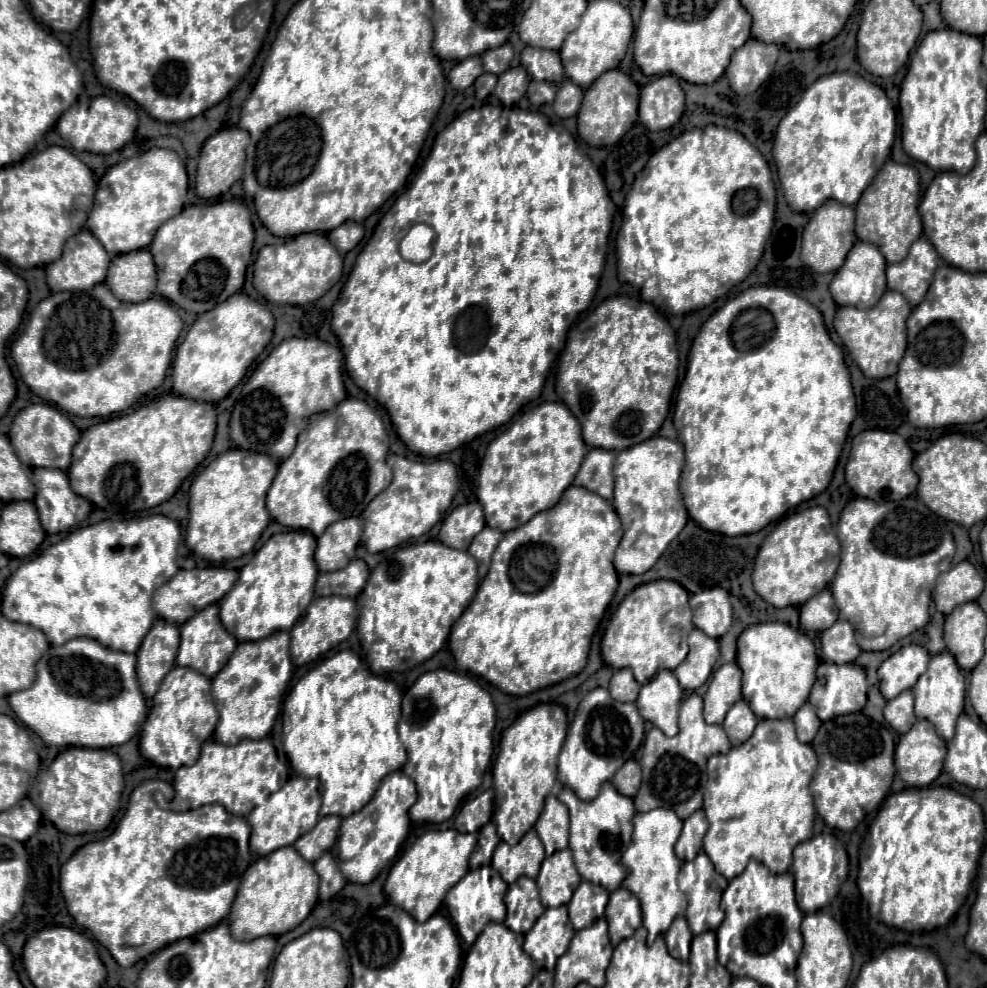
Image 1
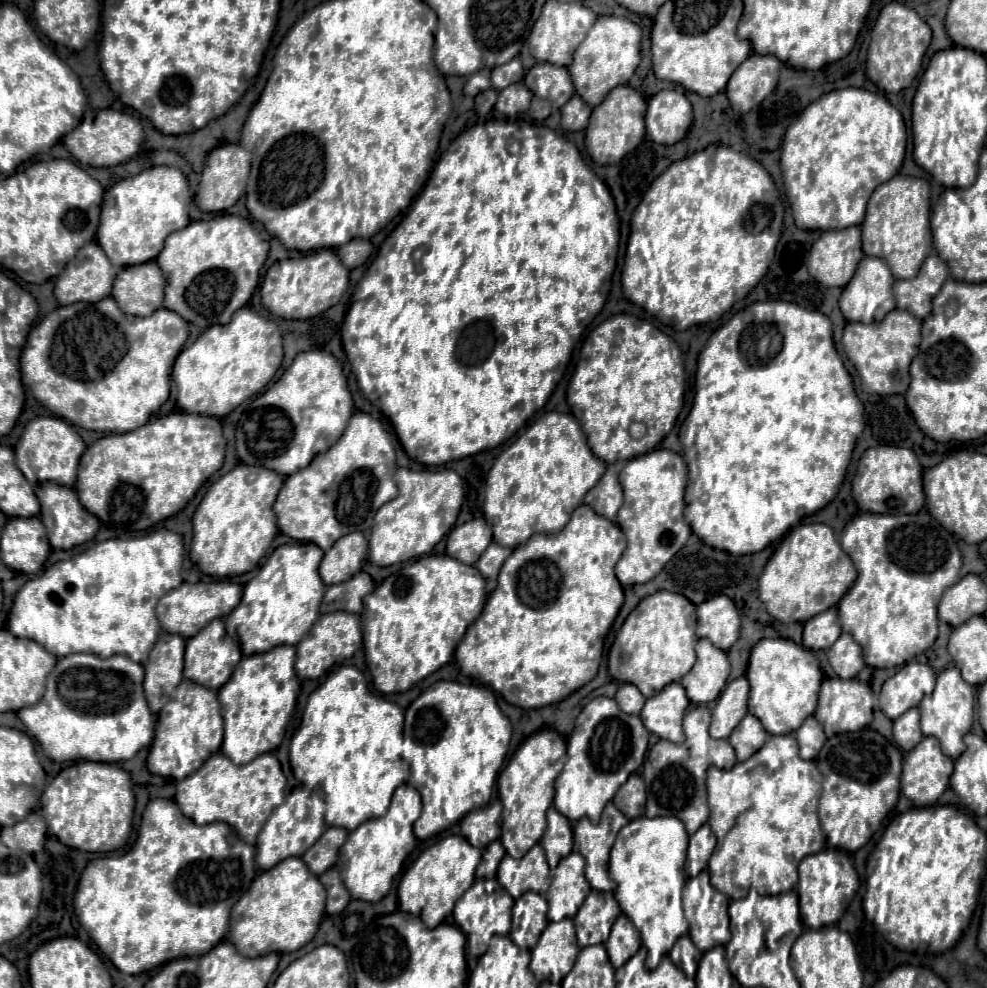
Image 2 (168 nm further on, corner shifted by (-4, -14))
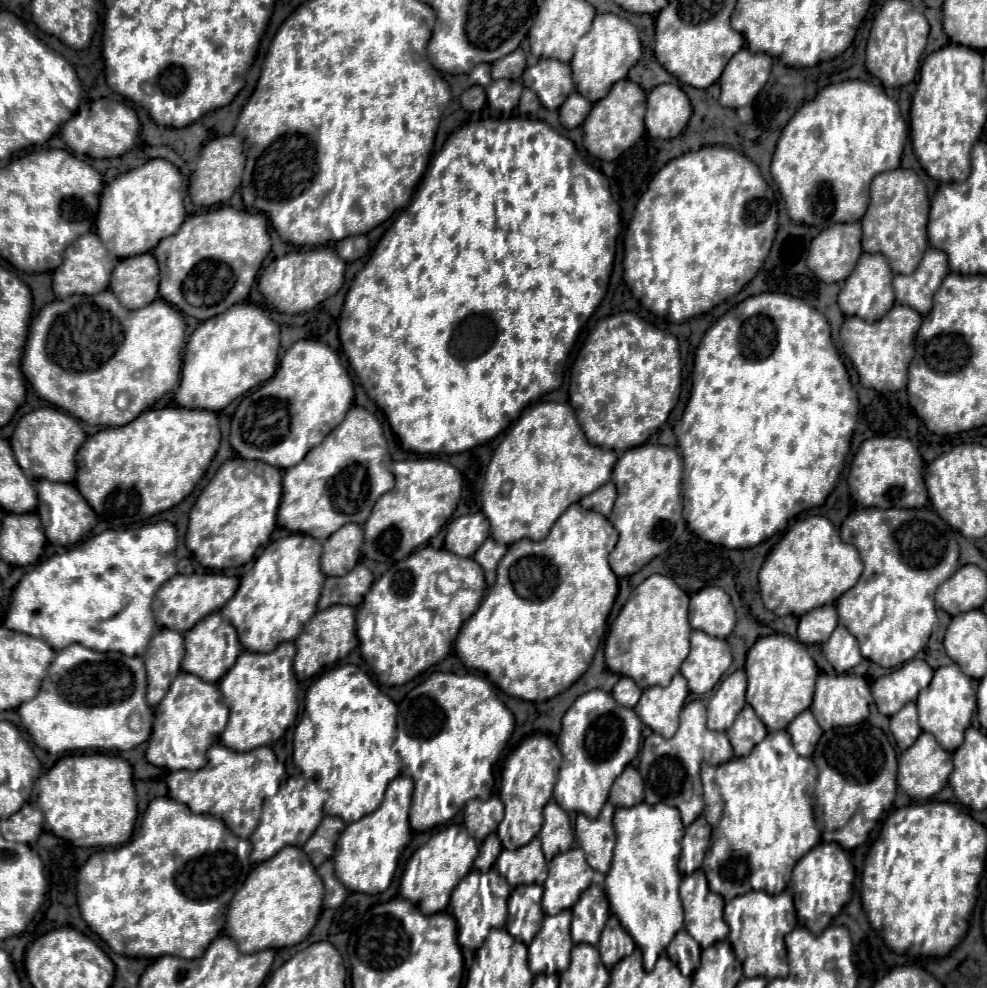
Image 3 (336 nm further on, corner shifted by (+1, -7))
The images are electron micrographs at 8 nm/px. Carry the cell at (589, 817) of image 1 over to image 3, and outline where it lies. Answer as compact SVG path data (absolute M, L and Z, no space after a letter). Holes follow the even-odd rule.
M606 802L598 818L590 820L584 814L578 814L576 818L576 840L586 852L586 862L598 874L606 874L612 862L612 850L616 844L612 814L614 806Z

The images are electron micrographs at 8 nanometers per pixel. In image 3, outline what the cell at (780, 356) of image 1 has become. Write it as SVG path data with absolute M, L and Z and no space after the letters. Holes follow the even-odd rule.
M764 292L750 296L740 302L736 308L726 312L714 326L710 326L696 350L694 370L692 370L692 394L686 404L684 416L678 422L674 434L678 438L677 451L684 469L682 476L683 517L692 532L710 544L724 548L752 548L776 532L782 532L792 518L800 512L822 506L826 496L832 492L834 482L838 480L844 460L850 448L850 440L858 420L858 396L850 384L850 376L832 344L828 320L804 300L780 292Z

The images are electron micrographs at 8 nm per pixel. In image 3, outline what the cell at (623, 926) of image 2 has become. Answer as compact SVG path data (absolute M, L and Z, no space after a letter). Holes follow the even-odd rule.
M610 916L606 922L606 928L602 930L600 942L598 942L598 952L602 956L604 966L610 970L618 960L626 958L630 952L634 952L636 944L632 936L622 928L620 920L616 916Z

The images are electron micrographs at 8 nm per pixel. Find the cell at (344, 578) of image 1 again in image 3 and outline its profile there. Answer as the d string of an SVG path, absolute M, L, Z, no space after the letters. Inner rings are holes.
M356 564L354 570L350 570L346 576L326 578L318 608L324 610L334 604L358 606L362 602L362 596L372 586L372 580L374 580L374 576L364 564Z

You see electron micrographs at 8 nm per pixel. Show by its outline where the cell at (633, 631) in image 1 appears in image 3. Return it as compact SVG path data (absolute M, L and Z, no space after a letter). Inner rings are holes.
M660 574L646 578L632 590L628 602L610 626L604 652L608 668L620 676L630 676L640 688L670 684L690 652L692 628L688 624L688 602L688 594L674 580Z

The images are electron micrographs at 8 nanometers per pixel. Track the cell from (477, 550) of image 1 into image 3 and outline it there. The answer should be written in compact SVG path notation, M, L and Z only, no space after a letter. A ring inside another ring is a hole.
M488 538L482 548L478 548L478 552L474 554L474 560L482 566L484 576L486 576L486 584L492 586L496 580L496 566L500 562L500 558L506 554L508 546L498 544L494 538Z

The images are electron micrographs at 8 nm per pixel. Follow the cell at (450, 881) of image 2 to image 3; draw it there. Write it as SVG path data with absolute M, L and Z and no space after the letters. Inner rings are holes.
M456 824L448 826L446 830L434 834L424 846L420 846L412 854L400 880L400 896L404 900L410 900L422 914L444 912L452 890L472 870L472 862L476 856L478 856L478 844L468 834L468 830Z

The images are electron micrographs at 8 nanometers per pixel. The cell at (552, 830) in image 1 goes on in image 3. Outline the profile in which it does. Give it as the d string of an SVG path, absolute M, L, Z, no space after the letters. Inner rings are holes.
M550 800L544 806L544 824L538 838L542 842L542 852L546 860L552 860L556 854L566 852L572 846L574 834L572 834L570 818L562 808L558 808L554 800Z

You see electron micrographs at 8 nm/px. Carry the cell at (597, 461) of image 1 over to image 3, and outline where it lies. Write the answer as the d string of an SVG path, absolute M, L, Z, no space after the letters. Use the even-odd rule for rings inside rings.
M606 482L604 486L600 486L598 490L594 490L592 494L584 496L580 500L580 504L588 510L594 510L594 512L600 512L604 516L610 514L612 506L614 506L614 500L616 500L616 488L612 482Z

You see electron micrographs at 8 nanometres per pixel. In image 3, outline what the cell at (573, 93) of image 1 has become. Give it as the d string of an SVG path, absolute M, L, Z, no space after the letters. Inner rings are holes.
M572 92L568 98L566 98L566 104L562 104L560 108L560 122L564 128L576 128L584 122L584 118L588 116L592 104L580 96L578 92Z

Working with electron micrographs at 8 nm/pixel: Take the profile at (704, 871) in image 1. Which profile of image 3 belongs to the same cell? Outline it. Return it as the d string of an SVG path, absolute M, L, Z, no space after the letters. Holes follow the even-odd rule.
M702 870L682 878L680 900L684 908L684 928L702 948L726 940L728 928L722 920L724 898L708 888Z

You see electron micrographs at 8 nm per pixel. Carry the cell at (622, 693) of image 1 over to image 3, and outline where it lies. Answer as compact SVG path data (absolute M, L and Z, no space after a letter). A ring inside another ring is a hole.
M622 676L618 680L618 684L614 686L614 690L612 690L614 700L618 700L618 704L628 706L628 708L636 706L636 702L640 700L640 694L642 694L642 690L634 684L634 680L630 680L626 676Z

